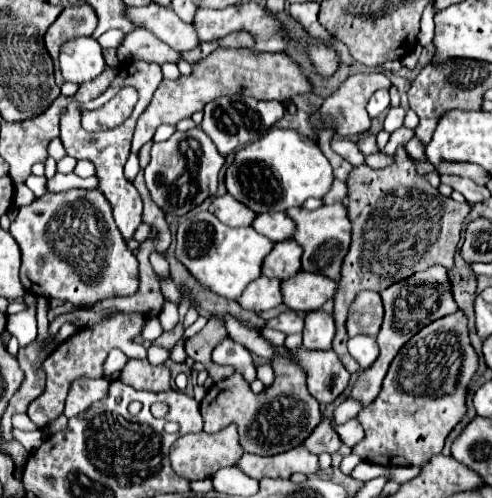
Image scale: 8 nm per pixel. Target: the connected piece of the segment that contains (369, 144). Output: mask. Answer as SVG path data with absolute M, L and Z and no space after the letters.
M363 134L363 136L357 140L357 146L359 146L359 150L361 150L365 156L367 156L367 154L375 154L375 152L379 152L373 134Z

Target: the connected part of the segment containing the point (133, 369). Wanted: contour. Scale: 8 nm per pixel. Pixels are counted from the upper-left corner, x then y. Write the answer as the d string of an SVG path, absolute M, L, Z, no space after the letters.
M129 360L121 370L121 382L151 392L165 392L171 388L169 370L161 366L151 366L147 360Z

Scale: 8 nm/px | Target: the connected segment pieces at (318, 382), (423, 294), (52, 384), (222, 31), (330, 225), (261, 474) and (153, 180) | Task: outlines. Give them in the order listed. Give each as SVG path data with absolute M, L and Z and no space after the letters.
M291 350L299 364L307 370L307 382L311 394L321 404L331 404L335 398L343 394L343 390L349 386L351 374L345 370L345 366L339 362L337 354L333 350Z
M431 266L423 272L415 272L413 276L405 278L405 280L399 280L399 282L391 284L389 288L385 288L381 292L381 298L383 298L383 306L385 306L385 320L383 320L381 332L377 336L381 354L375 360L375 366L371 366L371 370L363 370L359 374L359 378L351 390L351 398L359 398L365 406L371 404L375 400L375 396L379 394L387 368L393 362L393 358L397 356L397 352L401 350L401 346L429 322L443 318L447 314L453 314L457 310L457 302L453 298L453 288L451 288L451 280L449 280L449 270L445 266Z
M113 314L109 316L105 322L101 322L99 326L93 328L81 328L79 334L75 334L73 338L65 340L63 344L59 344L45 360L43 360L43 370L47 374L47 388L45 392L35 398L29 404L29 418L37 424L37 428L45 428L49 422L53 422L57 416L63 414L65 408L65 398L71 390L71 384L79 378L101 378L103 374L103 360L107 358L109 350L119 348L119 350L127 350L127 358L147 358L147 350L143 348L143 344L139 344L135 338L141 334L145 316L141 314Z
M243 2L243 4L237 4L237 6L229 6L229 8L223 8L223 10L211 10L211 8L197 8L195 10L195 18L193 18L193 24L191 24L197 32L197 36L201 40L215 40L219 36L225 36L233 30L249 30L251 34L257 36L257 42L255 42L255 50L263 50L263 52L285 52L287 50L287 38L283 36L283 30L279 26L279 22L271 16L267 16L265 8L259 6L257 2Z
M331 204L331 206L321 206L313 212L309 212L305 208L291 208L287 214L297 224L293 238L303 248L303 258L301 258L303 270L325 274L333 280L339 280L343 260L351 246L351 220L347 216L347 208L343 204Z
M297 446L289 452L275 454L275 456L257 456L257 454L243 454L237 466L249 474L251 478L291 478L295 472L315 474L319 470L319 458L307 452L303 446Z
M195 126L189 132L175 132L169 140L155 142L151 146L151 162L145 168L145 182L149 182L151 198L163 212L173 216L185 216L203 200L207 200L209 196L215 196L217 184L219 184L219 172L223 166L225 166L225 158L215 150L215 144L211 142L211 138L199 126Z

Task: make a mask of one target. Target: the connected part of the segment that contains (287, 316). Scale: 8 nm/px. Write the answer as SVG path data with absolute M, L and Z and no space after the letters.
M285 312L285 314L279 314L277 318L269 320L267 322L269 328L275 328L275 330L281 330L285 334L295 334L295 332L303 332L305 324L303 324L303 318L299 318L297 314L293 312Z

